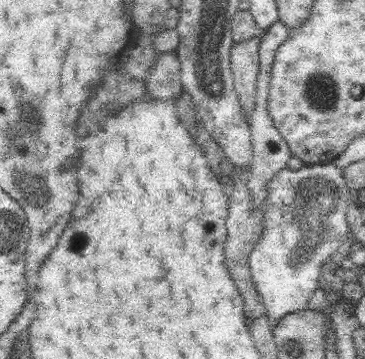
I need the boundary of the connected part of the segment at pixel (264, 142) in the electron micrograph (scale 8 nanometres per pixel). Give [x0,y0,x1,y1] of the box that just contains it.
[243,21,293,209]

